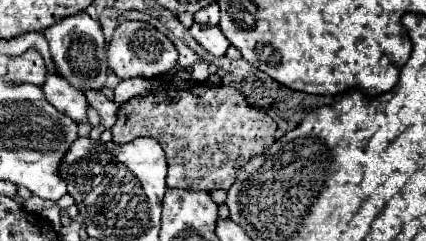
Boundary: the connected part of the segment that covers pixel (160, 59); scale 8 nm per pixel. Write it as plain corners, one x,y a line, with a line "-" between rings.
121,22
111,38
107,58
109,58
109,68
123,80
135,76
141,78
161,76
167,74
173,66
177,66
177,50
173,42
165,34
149,26
147,22

